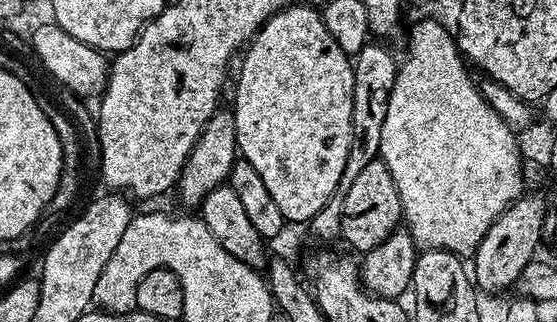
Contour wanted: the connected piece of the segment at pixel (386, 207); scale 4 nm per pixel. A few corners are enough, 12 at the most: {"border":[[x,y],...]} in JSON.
{"border":[[381,159],[344,197],[342,240],[360,254],[403,221],[397,183]]}

